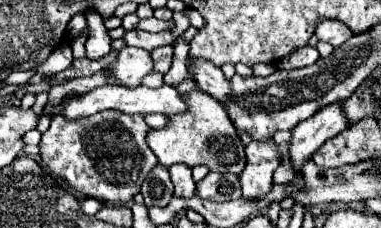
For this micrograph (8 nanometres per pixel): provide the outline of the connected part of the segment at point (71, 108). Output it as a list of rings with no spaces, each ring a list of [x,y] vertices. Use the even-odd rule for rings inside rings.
[[[164,84],[164,86],[156,88],[156,90],[150,90],[146,86],[138,86],[134,90],[126,90],[124,86],[98,86],[98,88],[86,92],[86,94],[78,96],[78,98],[70,98],[68,102],[56,104],[52,108],[50,116],[60,114],[60,116],[64,116],[68,120],[76,120],[76,118],[92,116],[92,114],[102,112],[102,110],[120,110],[124,114],[154,114],[154,112],[160,112],[160,114],[170,116],[170,114],[180,114],[182,110],[186,110],[186,104],[182,102],[180,94],[168,84]]]

